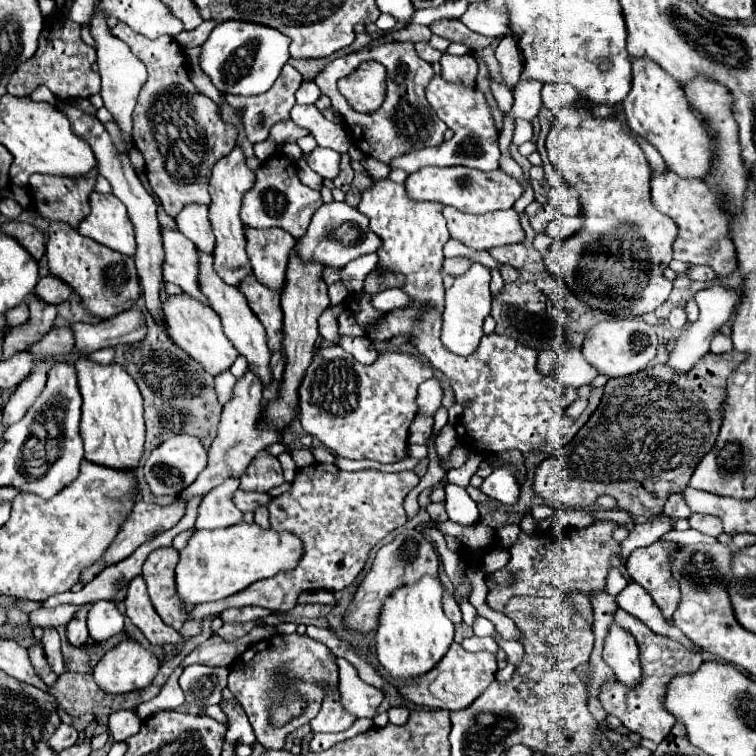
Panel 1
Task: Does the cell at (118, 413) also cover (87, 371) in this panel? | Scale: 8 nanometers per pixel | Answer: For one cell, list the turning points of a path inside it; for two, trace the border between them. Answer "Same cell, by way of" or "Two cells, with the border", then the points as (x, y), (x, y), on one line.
Same cell, by way of (91, 401)

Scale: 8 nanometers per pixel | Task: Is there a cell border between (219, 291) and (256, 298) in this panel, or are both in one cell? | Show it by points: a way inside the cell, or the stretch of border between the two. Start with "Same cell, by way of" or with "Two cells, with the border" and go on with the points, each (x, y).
Two cells, with the border (239, 289), (247, 299), (247, 304), (253, 311), (253, 314), (257, 316), (259, 322), (265, 327), (268, 345), (273, 352)

